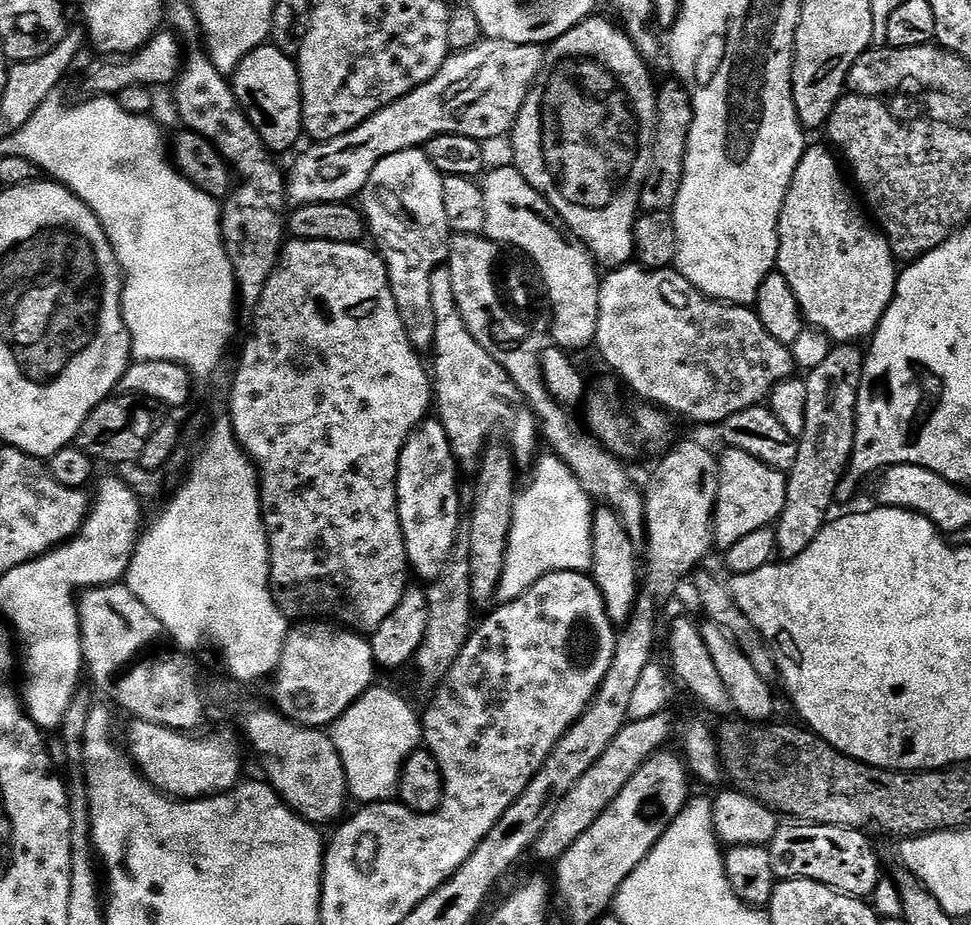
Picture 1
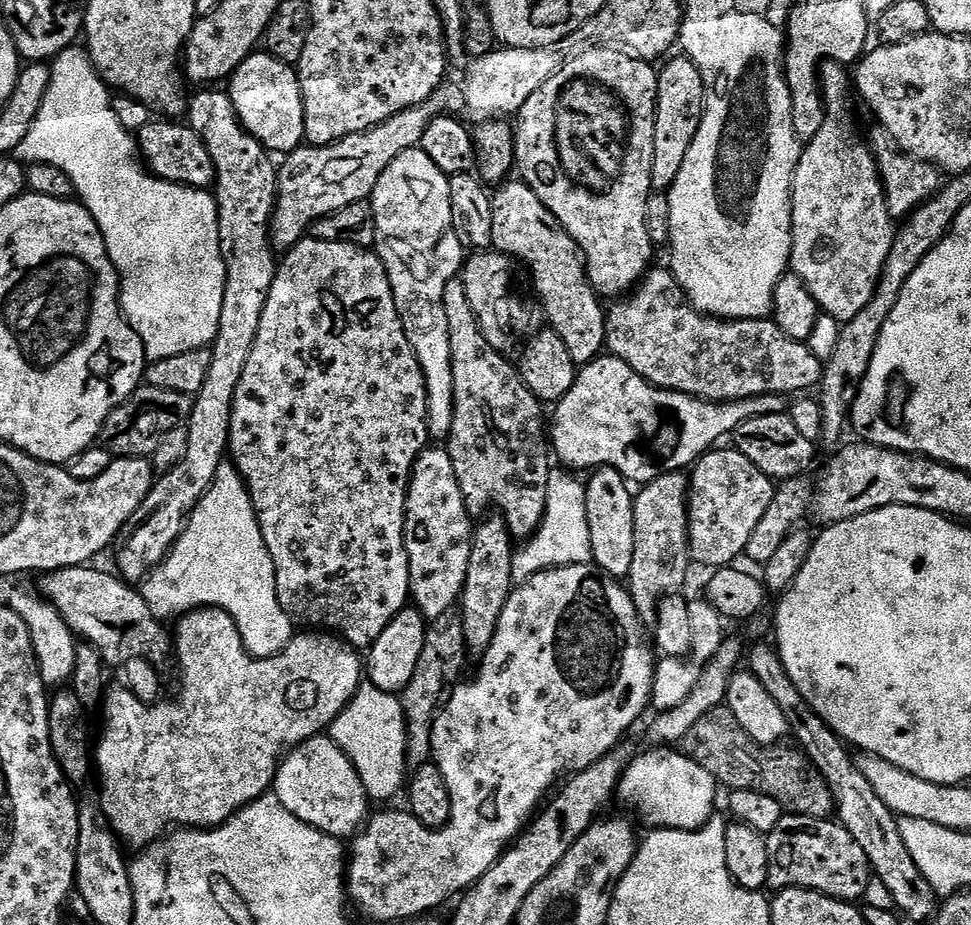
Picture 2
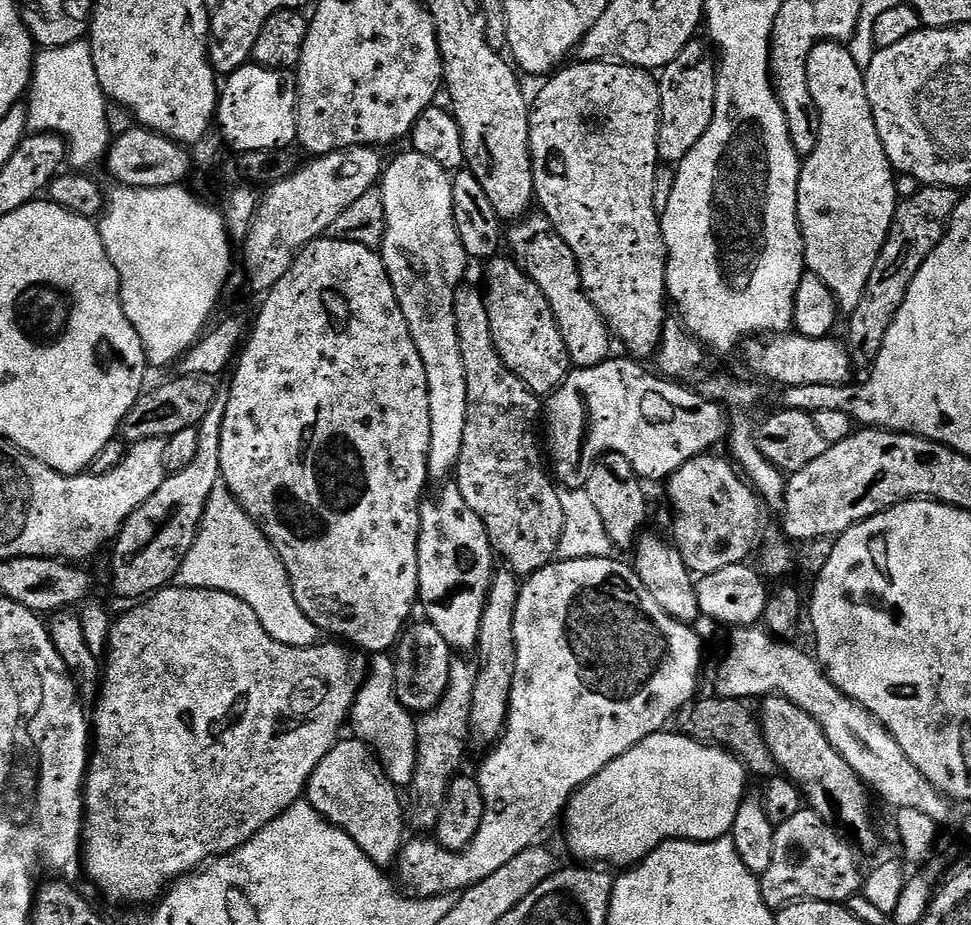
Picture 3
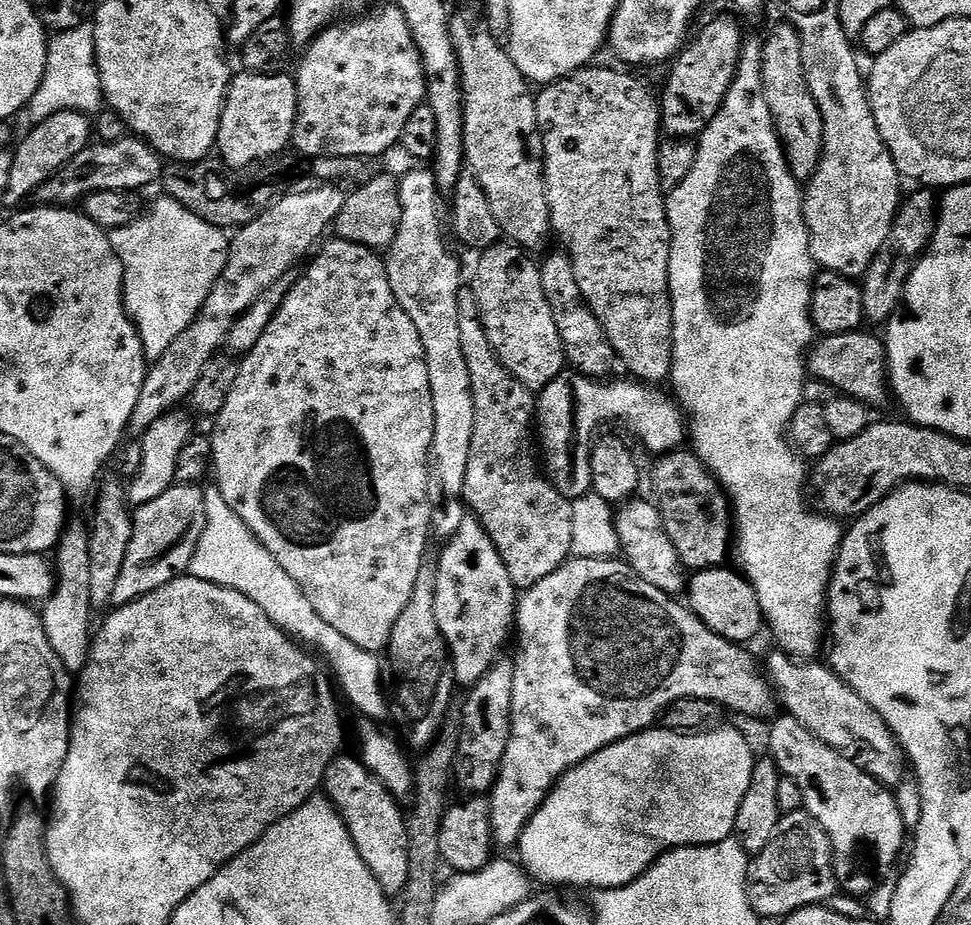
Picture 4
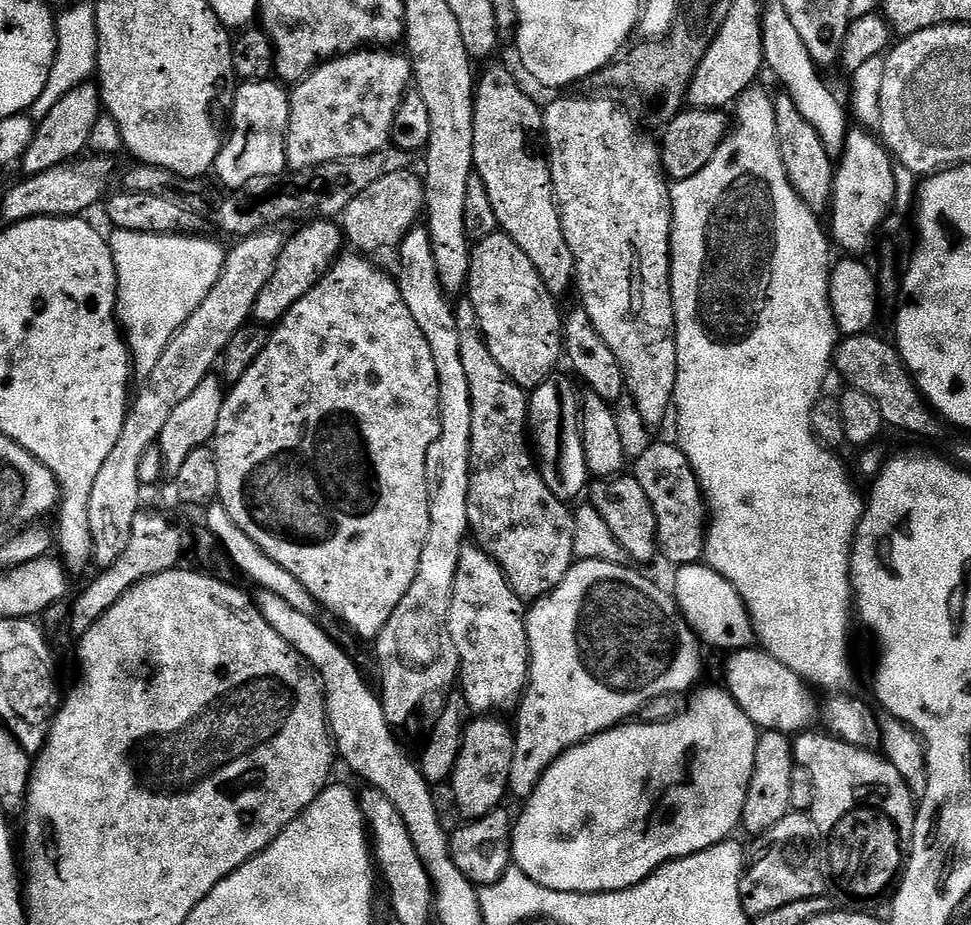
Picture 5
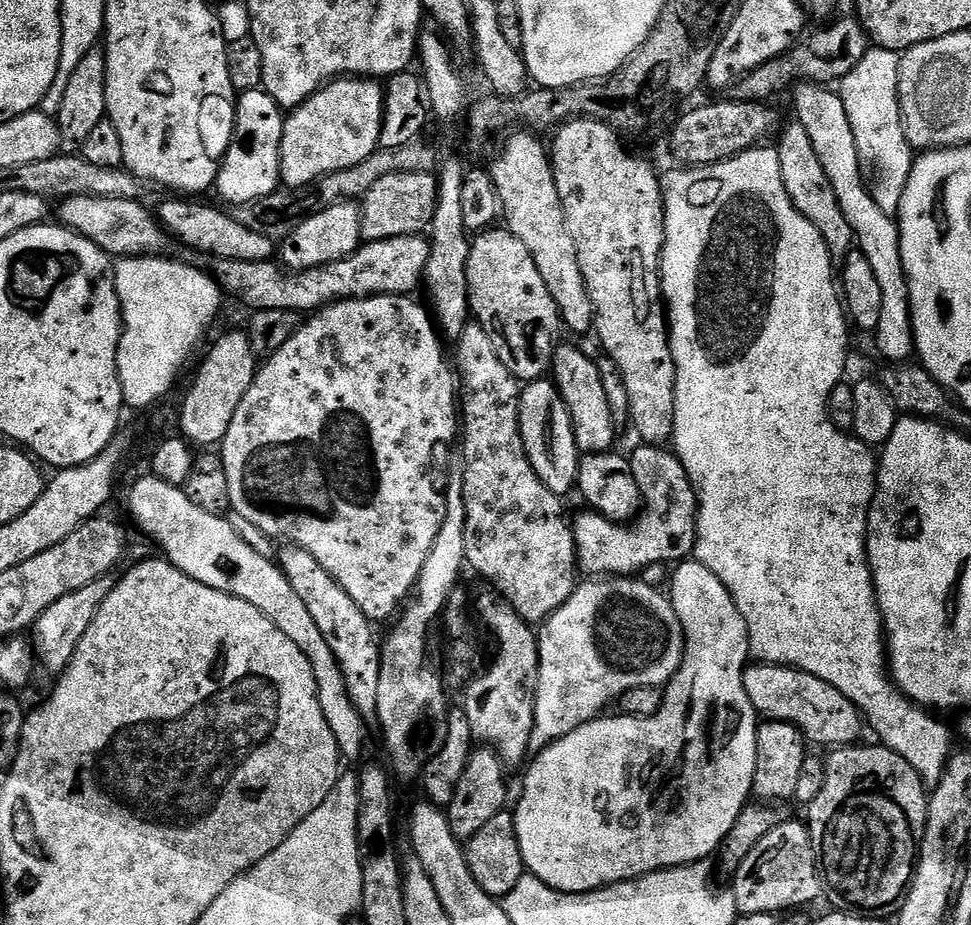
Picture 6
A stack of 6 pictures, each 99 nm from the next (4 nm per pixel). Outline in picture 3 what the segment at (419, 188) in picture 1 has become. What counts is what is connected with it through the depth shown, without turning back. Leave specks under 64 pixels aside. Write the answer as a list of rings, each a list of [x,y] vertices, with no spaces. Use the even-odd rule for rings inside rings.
[[[405,150],[401,156],[387,161],[379,181],[378,190],[382,194],[382,206],[386,210],[386,232],[384,243],[378,251],[384,258],[390,282],[394,286],[394,294],[398,298],[398,306],[402,306],[402,314],[406,318],[406,326],[410,326],[410,334],[414,338],[414,346],[418,346],[418,354],[422,358],[422,366],[426,366],[426,386],[430,390],[430,454],[428,455],[428,474],[433,481],[444,482],[455,473],[456,463],[462,454],[462,434],[466,431],[466,414],[468,413],[468,391],[466,390],[466,366],[462,366],[462,346],[458,346],[458,326],[454,322],[454,294],[456,288],[465,279],[464,271],[470,265],[466,250],[462,250],[462,242],[458,238],[458,230],[454,226],[454,198],[452,197],[452,176],[438,162],[431,158],[422,158],[422,154]]]

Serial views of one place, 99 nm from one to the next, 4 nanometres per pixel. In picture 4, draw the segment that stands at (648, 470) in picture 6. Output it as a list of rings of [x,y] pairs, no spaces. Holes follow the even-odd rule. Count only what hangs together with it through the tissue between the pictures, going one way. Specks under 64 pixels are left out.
[[[695,451],[665,452],[652,472],[654,503],[660,509],[670,542],[678,550],[681,565],[688,570],[719,568],[728,556],[728,543],[733,543],[734,528],[730,523],[730,501],[716,479]]]

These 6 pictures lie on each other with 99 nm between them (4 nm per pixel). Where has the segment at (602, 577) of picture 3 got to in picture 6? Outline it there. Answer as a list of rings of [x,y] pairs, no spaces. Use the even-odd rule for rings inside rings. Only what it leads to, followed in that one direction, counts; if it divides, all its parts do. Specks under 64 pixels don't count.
[[[605,576],[603,578],[588,578],[588,581],[577,583],[574,594],[554,612],[549,620],[545,620],[538,628],[538,639],[540,642],[540,669],[538,670],[538,682],[536,683],[536,697],[534,698],[534,730],[530,734],[528,742],[529,749],[539,750],[550,746],[556,740],[560,740],[566,734],[570,734],[578,726],[589,724],[597,719],[605,711],[608,703],[619,701],[625,692],[638,690],[639,688],[663,689],[673,678],[676,671],[684,661],[684,631],[682,622],[678,622],[678,614],[674,610],[671,599],[664,596],[656,588],[651,588],[644,578],[633,578],[630,576]],[[753,663],[744,669],[746,694],[754,706],[757,717],[781,720],[792,724],[802,733],[805,741],[828,746],[852,746],[857,743],[862,728],[862,713],[834,686],[814,678],[814,674],[785,668],[783,664]]]

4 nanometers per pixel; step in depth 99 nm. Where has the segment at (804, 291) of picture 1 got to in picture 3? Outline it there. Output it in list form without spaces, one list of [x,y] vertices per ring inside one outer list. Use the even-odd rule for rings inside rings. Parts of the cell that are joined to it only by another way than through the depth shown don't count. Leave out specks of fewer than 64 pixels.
[[[840,42],[816,44],[806,62],[806,82],[818,110],[818,146],[803,157],[798,178],[798,222],[804,243],[804,266],[830,286],[841,313],[849,314],[861,301],[874,262],[878,262],[878,254],[882,254],[882,246],[890,234],[898,203],[897,173],[890,158],[886,158],[878,126],[874,126],[874,110],[870,110],[870,98],[866,98],[864,69],[850,58],[848,47]]]

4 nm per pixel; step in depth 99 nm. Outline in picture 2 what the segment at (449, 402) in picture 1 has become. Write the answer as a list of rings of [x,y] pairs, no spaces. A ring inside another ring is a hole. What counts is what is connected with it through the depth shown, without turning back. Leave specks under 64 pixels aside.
[[[457,278],[448,283],[446,294],[444,295],[444,305],[446,306],[446,323],[450,326],[450,366],[454,372],[454,422],[446,441],[446,447],[450,454],[450,462],[454,466],[454,478],[462,490],[462,498],[469,516],[473,518],[483,517],[489,511],[487,508],[493,504],[496,507],[493,509],[503,516],[506,526],[512,531],[513,537],[520,542],[527,541],[536,535],[537,530],[540,528],[540,523],[544,520],[548,483],[550,482],[550,474],[554,471],[553,465],[548,465],[550,444],[546,439],[546,412],[545,416],[543,412],[545,409],[542,407],[541,400],[534,394],[530,394],[530,390],[525,386],[524,380],[520,376],[517,365],[513,361],[511,364],[508,361],[511,359],[505,353],[494,350],[494,346],[490,346],[490,342],[486,342],[486,338],[478,326],[478,318],[474,318],[474,310],[470,310],[470,302],[466,299],[463,279]]]

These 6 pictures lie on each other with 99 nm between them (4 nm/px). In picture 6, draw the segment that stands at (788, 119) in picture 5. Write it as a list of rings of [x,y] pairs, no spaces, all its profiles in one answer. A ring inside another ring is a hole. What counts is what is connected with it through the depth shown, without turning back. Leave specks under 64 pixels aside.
[[[792,122],[788,129],[779,133],[780,144],[776,148],[778,162],[782,166],[782,186],[786,186],[786,194],[790,194],[790,202],[794,202],[797,210],[824,236],[828,253],[833,261],[842,262],[854,248],[854,234],[850,230],[850,222],[846,222],[846,214],[842,214],[842,206],[838,206],[838,198],[834,194],[834,186],[830,186],[830,178],[826,178],[826,169],[822,167],[814,145],[810,143],[810,134],[806,134],[806,126]]]

